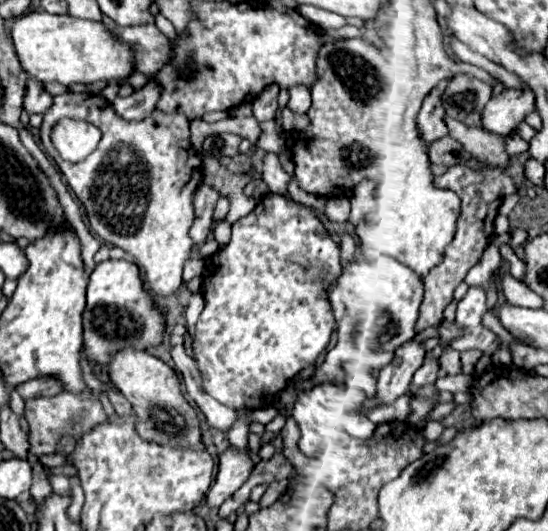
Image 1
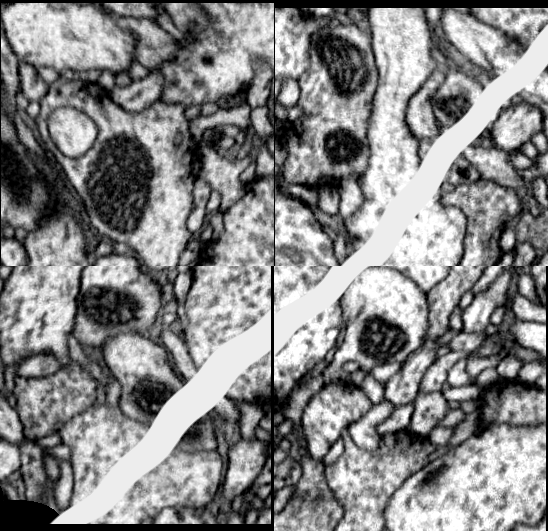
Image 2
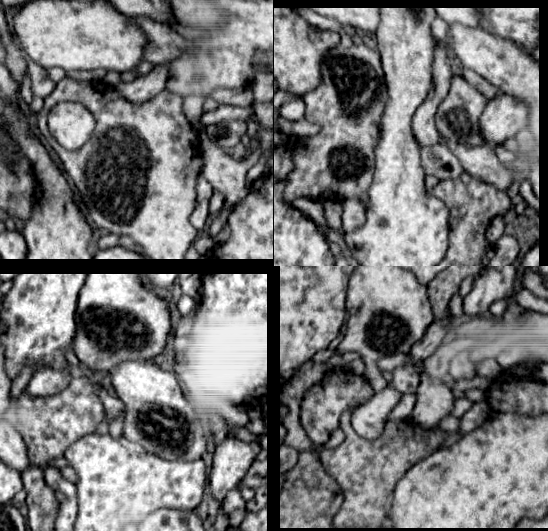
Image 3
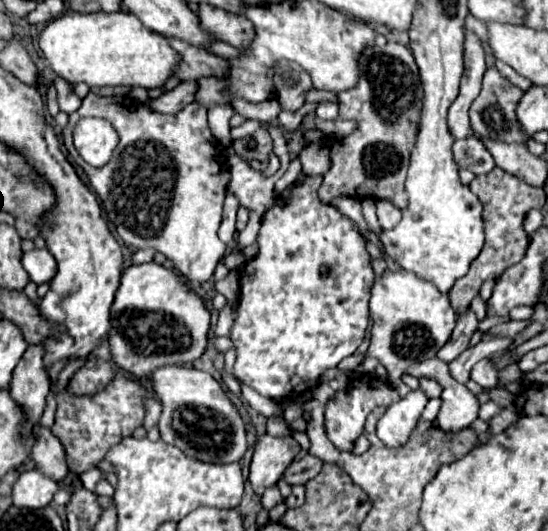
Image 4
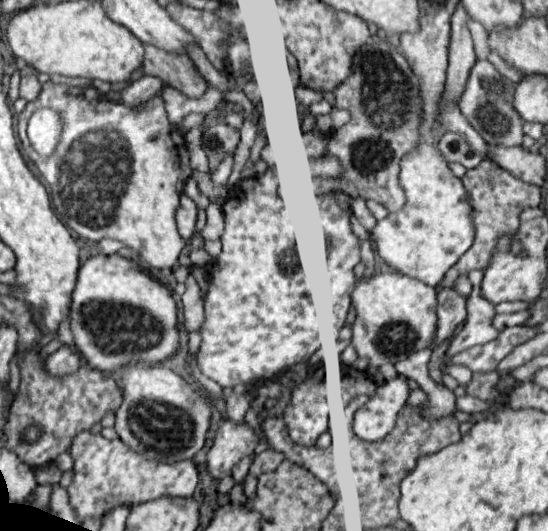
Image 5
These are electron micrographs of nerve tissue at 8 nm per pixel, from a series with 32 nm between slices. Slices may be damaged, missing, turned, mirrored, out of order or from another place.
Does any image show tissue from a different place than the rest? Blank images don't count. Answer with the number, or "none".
none

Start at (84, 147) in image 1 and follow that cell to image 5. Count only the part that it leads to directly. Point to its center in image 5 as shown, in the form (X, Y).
(44, 129)

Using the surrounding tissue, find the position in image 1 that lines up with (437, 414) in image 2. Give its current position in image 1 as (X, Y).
(434, 404)

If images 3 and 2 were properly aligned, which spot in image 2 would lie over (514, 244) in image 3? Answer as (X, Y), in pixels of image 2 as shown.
(530, 249)

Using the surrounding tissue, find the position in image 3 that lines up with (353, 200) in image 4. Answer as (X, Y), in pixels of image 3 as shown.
(319, 203)

